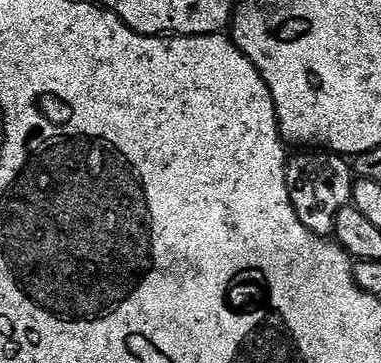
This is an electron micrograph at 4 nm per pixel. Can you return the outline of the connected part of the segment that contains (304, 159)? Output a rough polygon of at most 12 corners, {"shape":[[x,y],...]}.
{"shape":[[299,152],[287,163],[301,224],[335,233],[356,173],[344,155]]}

